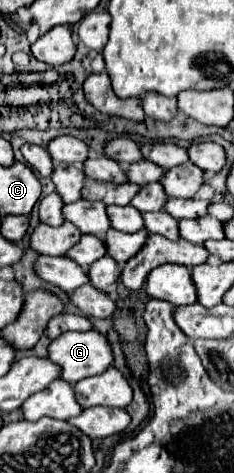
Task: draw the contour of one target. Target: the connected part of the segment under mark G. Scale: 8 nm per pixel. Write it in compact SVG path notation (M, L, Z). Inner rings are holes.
M67 331L51 341L49 359L59 363L61 377L77 383L91 375L101 375L113 365L113 349L107 335L91 331Z

